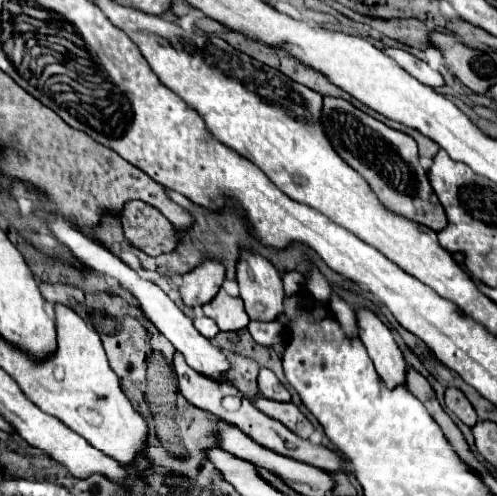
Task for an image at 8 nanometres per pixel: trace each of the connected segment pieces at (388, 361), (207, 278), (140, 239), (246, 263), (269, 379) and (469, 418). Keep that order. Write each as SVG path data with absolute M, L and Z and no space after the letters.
M368 308L356 310L356 324L360 340L366 346L368 356L376 366L376 372L384 378L390 388L404 384L406 362L388 326Z
M206 258L206 262L202 262L202 266L184 274L184 280L180 286L184 304L202 306L202 304L210 302L216 296L216 292L220 290L224 276L226 276L224 262L218 262L216 258L210 258L210 260Z
M126 202L122 208L122 226L128 242L148 256L160 256L176 248L178 236L174 234L174 226L160 210L154 210L154 206L146 202Z
M242 248L236 264L236 280L246 314L252 320L270 322L282 312L282 278L268 258Z
M260 368L260 372L258 372L258 390L262 396L266 396L270 400L278 400L278 402L290 400L288 390L280 384L280 380L268 368Z
M448 388L448 390L446 390L446 406L448 406L466 426L474 426L474 424L478 422L478 416L476 416L474 408L470 406L470 400L462 394L462 390Z

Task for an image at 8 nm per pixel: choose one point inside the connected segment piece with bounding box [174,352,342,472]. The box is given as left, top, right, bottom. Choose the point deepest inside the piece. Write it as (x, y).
(222, 399)

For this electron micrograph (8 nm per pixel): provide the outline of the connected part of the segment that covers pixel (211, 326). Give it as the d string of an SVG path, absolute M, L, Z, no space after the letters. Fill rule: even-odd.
M200 314L200 316L196 316L194 318L194 326L206 336L206 338L214 338L216 334L218 334L218 326L216 326L216 322L212 320L212 318L206 318L204 314Z

